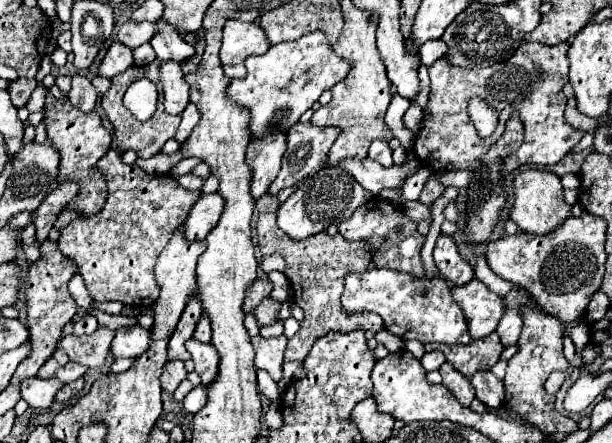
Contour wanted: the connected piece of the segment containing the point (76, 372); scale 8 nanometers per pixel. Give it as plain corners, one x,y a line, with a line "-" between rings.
67,361
67,363
63,365
63,369
57,369
55,377
57,377
61,383
71,383
71,381
79,379
85,371
87,371
87,367
77,365
77,363
73,363
73,361

